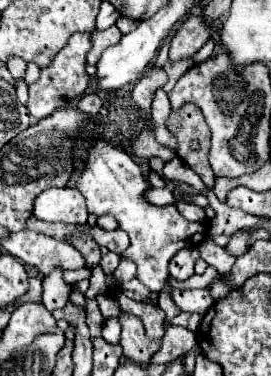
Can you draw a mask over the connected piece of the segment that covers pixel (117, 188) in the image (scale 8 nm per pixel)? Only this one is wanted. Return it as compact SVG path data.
M96 139L90 153L86 155L84 171L76 181L76 187L86 197L88 211L94 211L96 215L112 213L118 219L120 227L130 237L130 247L120 255L136 263L138 267L136 277L152 291L160 291L164 287L168 277L168 263L176 255L176 251L180 251L182 247L198 245L200 239L192 239L192 237L198 233L208 233L206 223L186 221L178 213L176 205L156 207L148 203L146 191L150 189L150 185L144 179L140 167L134 163L134 159L128 153L108 145L104 139Z

